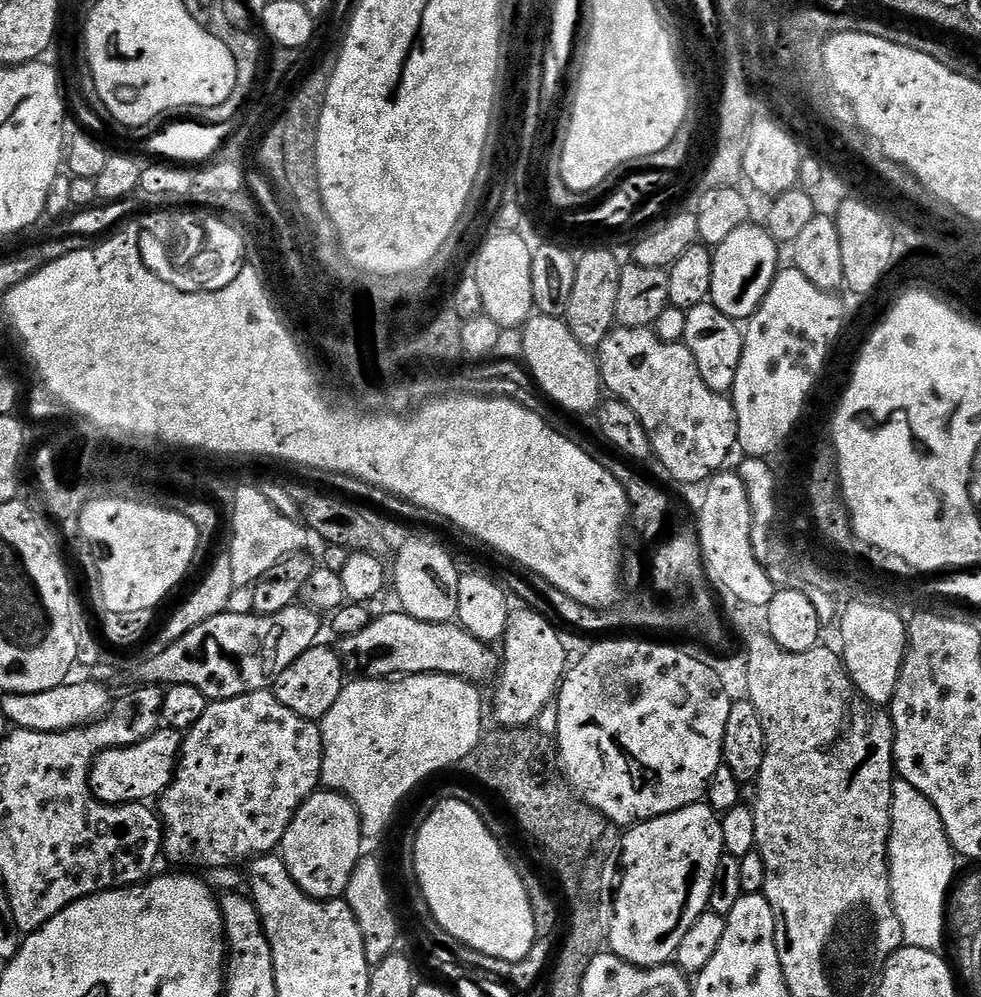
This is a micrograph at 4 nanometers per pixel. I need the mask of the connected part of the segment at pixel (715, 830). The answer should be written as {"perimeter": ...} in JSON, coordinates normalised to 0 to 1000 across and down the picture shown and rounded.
{"perimeter":[[[710,804],[666,822],[654,822],[635,836],[632,892],[629,890],[626,895],[624,924],[618,944],[625,959],[651,971],[671,971],[688,960],[695,940],[703,934],[703,929],[712,925],[716,916],[723,914],[728,877],[732,877],[732,865],[739,858],[734,823],[735,819],[722,805]]]}

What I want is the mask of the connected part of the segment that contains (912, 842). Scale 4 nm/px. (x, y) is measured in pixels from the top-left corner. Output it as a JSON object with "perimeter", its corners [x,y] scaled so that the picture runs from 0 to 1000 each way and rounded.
{"perimeter":[[[909,783],[909,839],[905,842],[905,880],[909,886],[909,908],[919,929],[922,947],[958,955],[964,947],[964,904],[975,879],[976,856],[970,853],[960,820],[928,784]]]}

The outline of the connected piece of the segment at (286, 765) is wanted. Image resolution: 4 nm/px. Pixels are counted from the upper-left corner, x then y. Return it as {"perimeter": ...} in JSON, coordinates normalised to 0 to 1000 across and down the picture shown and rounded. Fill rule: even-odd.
{"perimeter":[[[276,692],[256,694],[243,700],[215,703],[210,716],[206,716],[206,720],[202,720],[202,724],[198,724],[198,728],[192,731],[188,739],[188,747],[183,749],[183,764],[179,771],[179,779],[161,802],[161,807],[163,806],[161,817],[167,832],[166,858],[172,859],[179,867],[201,867],[204,871],[236,871],[248,863],[253,865],[260,860],[280,856],[285,850],[300,816],[312,805],[315,798],[327,789],[329,755],[325,725],[308,720],[300,716],[300,712],[287,708],[287,704],[283,704],[283,700]]]}

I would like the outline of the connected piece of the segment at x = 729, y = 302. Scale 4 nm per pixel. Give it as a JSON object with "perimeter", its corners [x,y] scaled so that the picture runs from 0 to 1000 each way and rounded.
{"perimeter":[[[770,223],[752,227],[748,235],[741,237],[740,243],[729,246],[726,255],[728,279],[724,279],[724,304],[732,307],[732,311],[736,311],[736,315],[740,315],[745,321],[761,322],[773,311],[777,299],[781,299],[791,274],[797,268],[794,252],[796,250],[790,239],[783,234],[782,228],[775,226],[774,229]]]}

